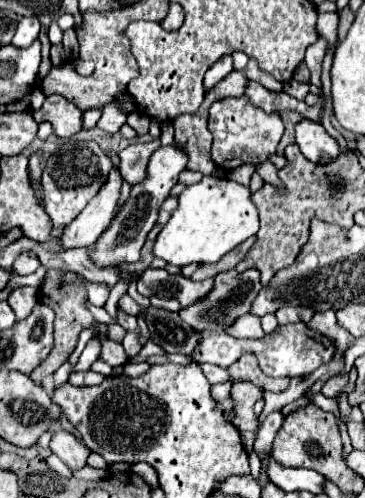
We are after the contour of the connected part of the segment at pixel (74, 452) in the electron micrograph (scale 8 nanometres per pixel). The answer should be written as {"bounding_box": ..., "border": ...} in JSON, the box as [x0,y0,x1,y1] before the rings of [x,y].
{"bounding_box":[50,429,90,469],"border":[[[56,429],[50,441],[50,451],[54,455],[58,455],[70,469],[82,469],[86,465],[86,457],[90,455],[88,447],[84,447],[84,443],[80,443],[74,435]]]}

